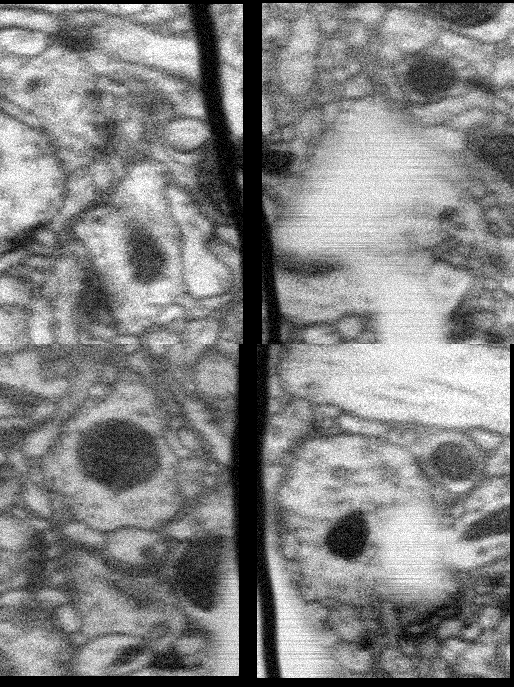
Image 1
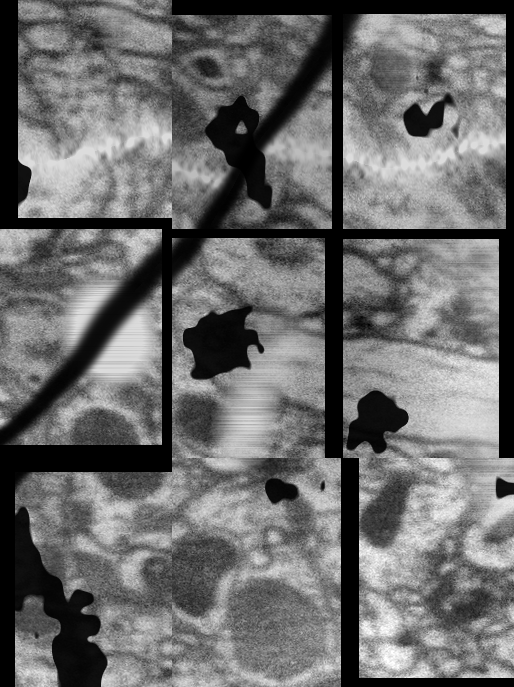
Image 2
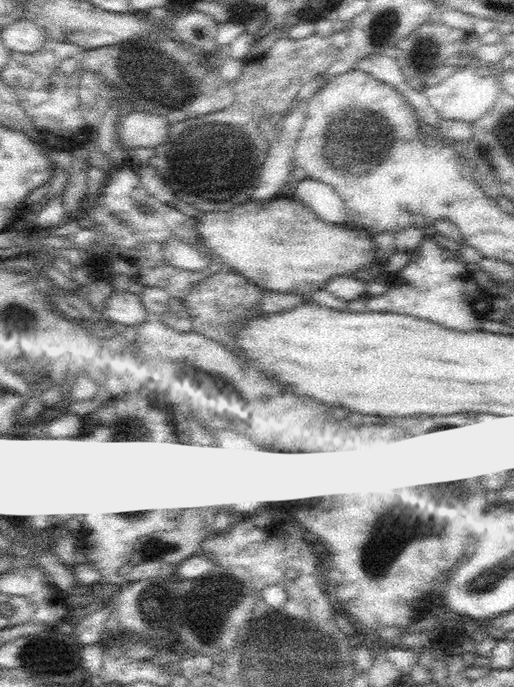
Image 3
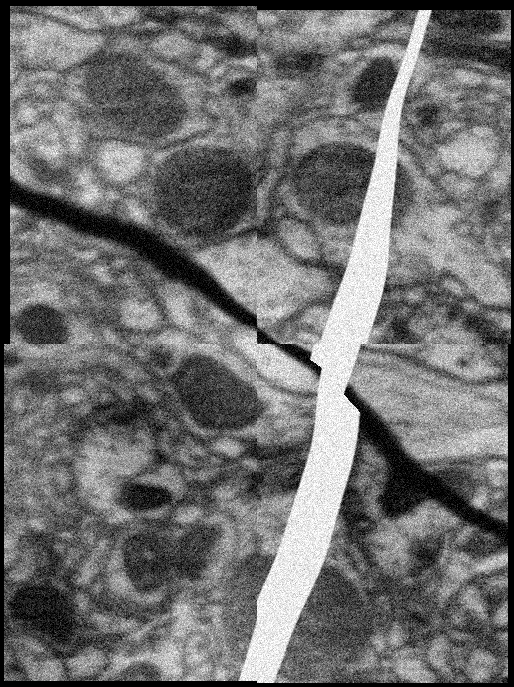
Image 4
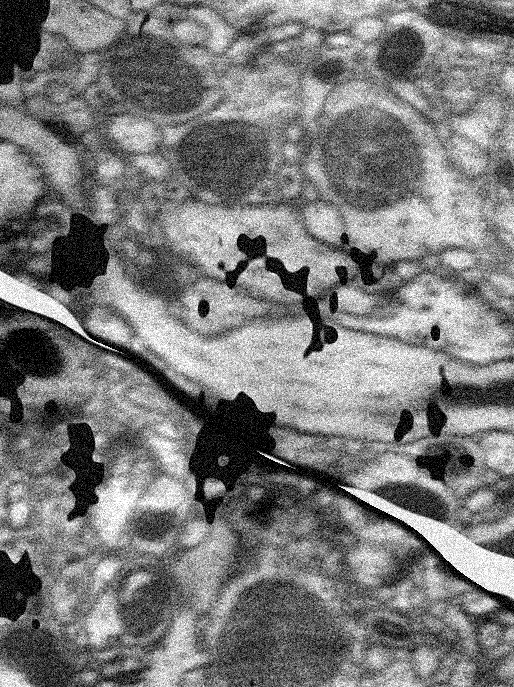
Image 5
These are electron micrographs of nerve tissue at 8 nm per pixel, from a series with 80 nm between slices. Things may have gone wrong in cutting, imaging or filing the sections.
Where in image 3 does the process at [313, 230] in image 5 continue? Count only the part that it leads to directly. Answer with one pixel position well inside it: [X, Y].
[326, 203]

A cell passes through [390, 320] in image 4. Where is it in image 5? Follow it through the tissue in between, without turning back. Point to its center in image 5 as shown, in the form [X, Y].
[350, 297]

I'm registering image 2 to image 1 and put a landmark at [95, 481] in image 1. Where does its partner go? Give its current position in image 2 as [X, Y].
[109, 495]

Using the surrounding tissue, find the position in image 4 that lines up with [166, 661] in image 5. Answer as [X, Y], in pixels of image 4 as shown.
[173, 625]

